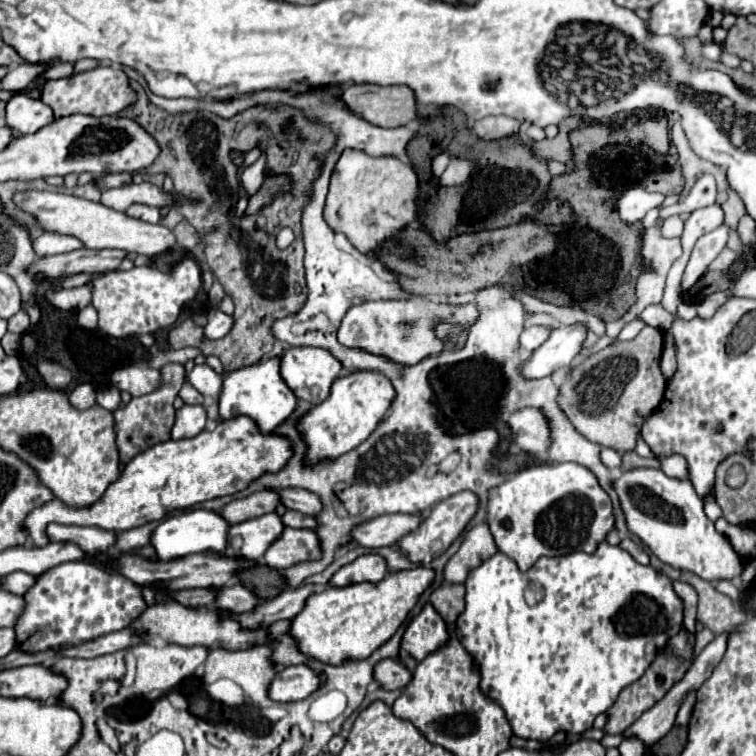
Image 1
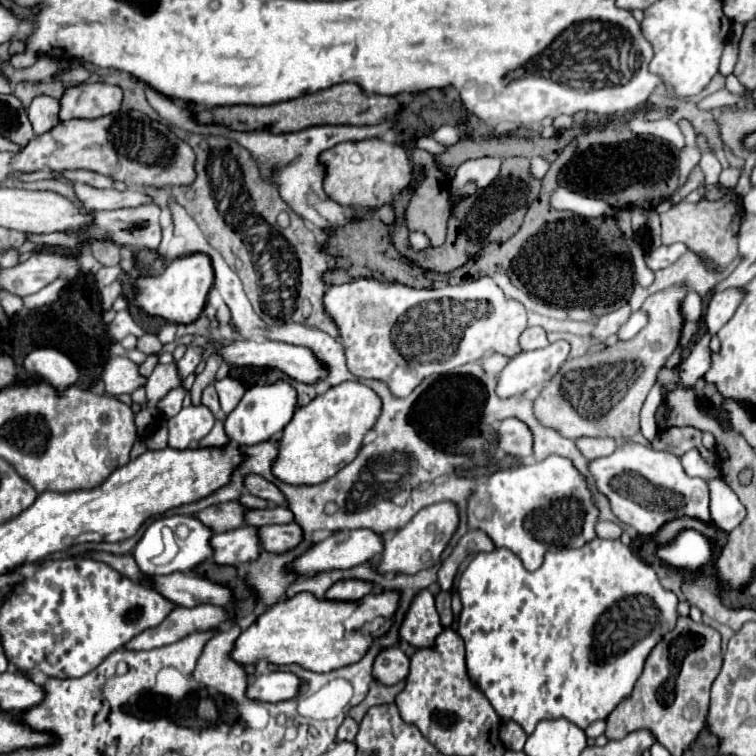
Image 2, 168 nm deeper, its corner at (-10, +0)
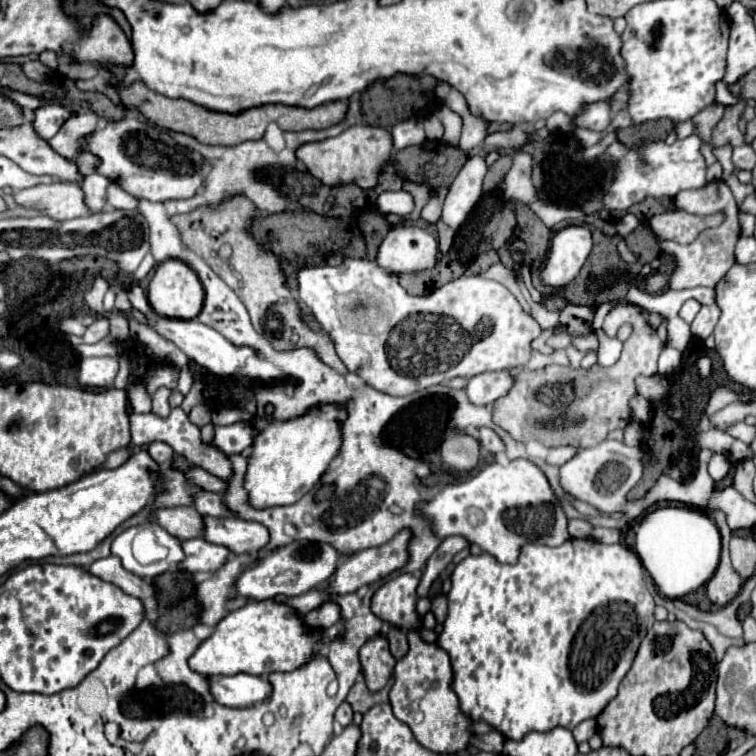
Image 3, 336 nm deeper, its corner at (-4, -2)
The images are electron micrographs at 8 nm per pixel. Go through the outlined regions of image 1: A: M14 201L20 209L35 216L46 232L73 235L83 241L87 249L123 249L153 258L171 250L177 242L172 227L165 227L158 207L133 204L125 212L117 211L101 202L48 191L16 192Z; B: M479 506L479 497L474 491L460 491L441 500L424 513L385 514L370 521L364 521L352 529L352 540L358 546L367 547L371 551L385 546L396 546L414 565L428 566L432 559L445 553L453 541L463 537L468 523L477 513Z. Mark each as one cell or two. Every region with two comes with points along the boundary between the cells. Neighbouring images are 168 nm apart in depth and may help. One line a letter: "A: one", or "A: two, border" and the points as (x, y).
A: two, border (123, 212), (153, 223), (162, 221)
B: two, border (423, 513), (420, 524), (405, 534), (396, 545)

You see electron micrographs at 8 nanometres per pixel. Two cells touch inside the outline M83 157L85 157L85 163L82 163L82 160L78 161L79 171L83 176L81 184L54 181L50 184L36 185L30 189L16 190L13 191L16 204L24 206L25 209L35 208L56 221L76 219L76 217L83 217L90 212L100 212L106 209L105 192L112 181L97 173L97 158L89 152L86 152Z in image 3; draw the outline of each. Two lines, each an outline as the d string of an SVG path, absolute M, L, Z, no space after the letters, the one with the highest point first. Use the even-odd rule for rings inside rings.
M86 152L83 157L85 157L85 163L79 160L78 166L83 176L81 187L82 192L85 193L86 206L90 208L90 212L100 212L106 209L105 192L112 181L97 173L97 158L89 154L89 152Z
M54 181L13 191L14 201L20 206L35 208L56 221L76 219L90 214L81 184Z

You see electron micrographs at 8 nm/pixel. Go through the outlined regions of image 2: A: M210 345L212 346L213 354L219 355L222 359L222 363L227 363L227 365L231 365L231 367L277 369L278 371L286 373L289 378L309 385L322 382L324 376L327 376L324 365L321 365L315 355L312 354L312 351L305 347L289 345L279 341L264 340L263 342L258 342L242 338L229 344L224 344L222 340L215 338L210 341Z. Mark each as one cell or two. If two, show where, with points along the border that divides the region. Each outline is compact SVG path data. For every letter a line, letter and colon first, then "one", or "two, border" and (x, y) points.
A: one

